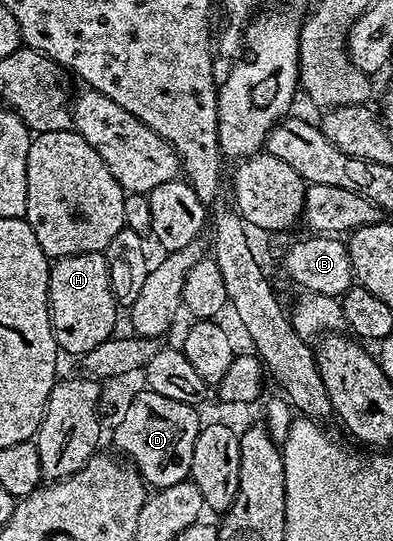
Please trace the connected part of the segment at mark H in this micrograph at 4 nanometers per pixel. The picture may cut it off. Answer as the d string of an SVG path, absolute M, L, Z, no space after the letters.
M103 252L80 253L53 260L46 292L50 302L50 324L54 326L59 352L66 354L67 351L70 355L81 357L96 349L100 341L115 334L120 304L112 293L108 261Z

